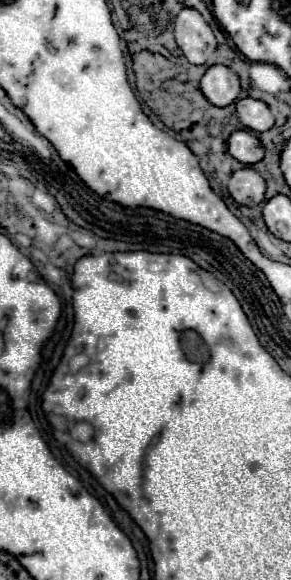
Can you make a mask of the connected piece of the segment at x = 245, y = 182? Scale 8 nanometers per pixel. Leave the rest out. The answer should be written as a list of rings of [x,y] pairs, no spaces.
[[[251,167],[239,169],[229,179],[229,193],[241,205],[259,205],[265,199],[265,179]]]

